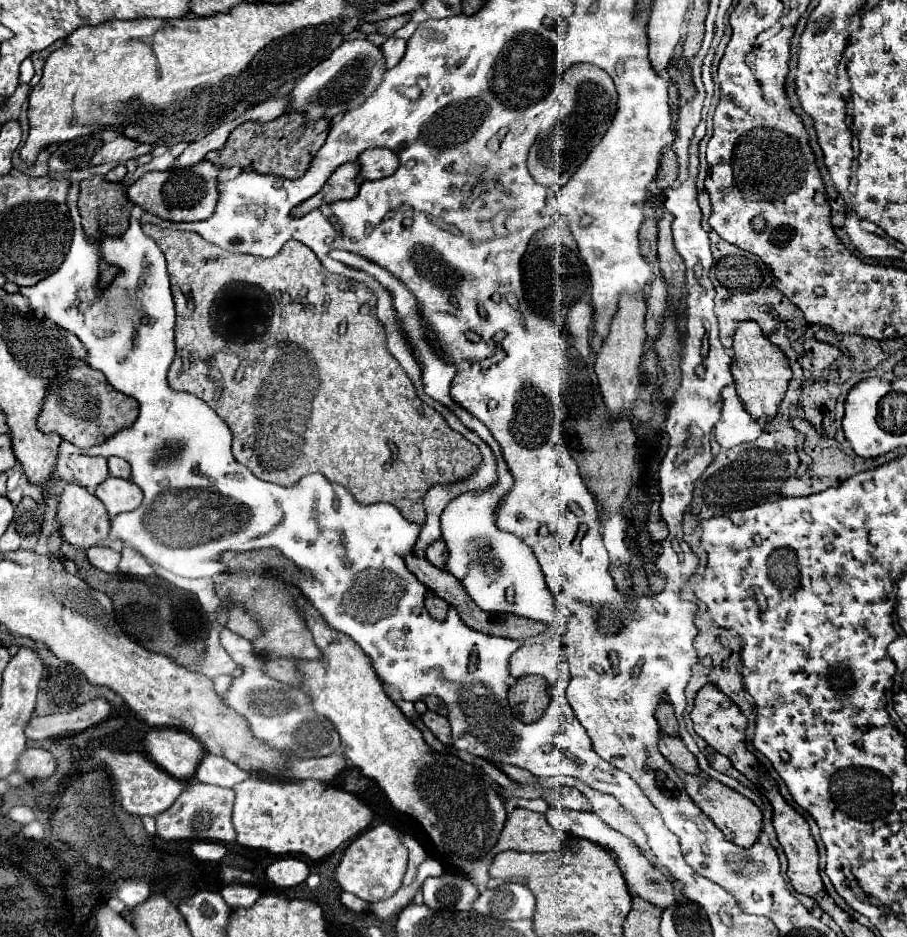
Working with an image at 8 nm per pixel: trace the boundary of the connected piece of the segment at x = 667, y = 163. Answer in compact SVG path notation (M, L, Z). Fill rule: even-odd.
M665 147L663 149L663 157L661 157L661 163L659 163L659 171L657 171L657 187L659 189L667 189L673 185L673 181L677 179L677 173L679 173L679 163L677 163L677 155L673 153L671 147Z

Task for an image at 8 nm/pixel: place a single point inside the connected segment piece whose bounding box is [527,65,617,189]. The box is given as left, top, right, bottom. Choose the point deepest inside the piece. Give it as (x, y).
(556, 155)

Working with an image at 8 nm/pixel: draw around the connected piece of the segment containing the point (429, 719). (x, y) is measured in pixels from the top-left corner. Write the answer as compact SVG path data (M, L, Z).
M425 711L425 713L421 715L421 721L425 723L425 727L427 727L441 743L445 743L445 745L451 743L451 725L449 725L447 717L441 717L441 715L433 713L433 711Z

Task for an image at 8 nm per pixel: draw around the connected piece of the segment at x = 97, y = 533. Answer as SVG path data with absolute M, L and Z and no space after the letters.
M67 483L63 487L57 523L63 539L83 549L97 545L109 535L109 515L105 505L77 483Z

